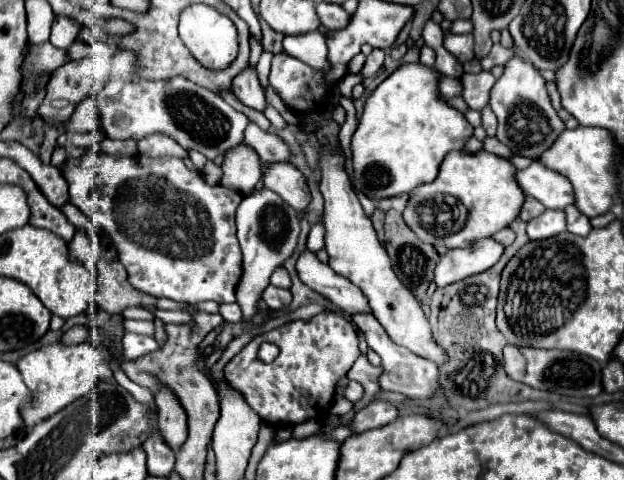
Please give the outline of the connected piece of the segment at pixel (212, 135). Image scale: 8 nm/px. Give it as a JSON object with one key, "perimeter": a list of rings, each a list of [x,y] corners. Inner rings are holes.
{"perimeter":[[[116,52],[104,88],[100,90],[98,108],[102,112],[102,128],[112,140],[142,140],[148,134],[166,132],[182,148],[194,148],[208,160],[234,148],[242,142],[242,132],[248,126],[246,114],[234,110],[222,96],[202,88],[182,76],[172,80],[140,80],[136,76],[136,58],[132,52]]]}

